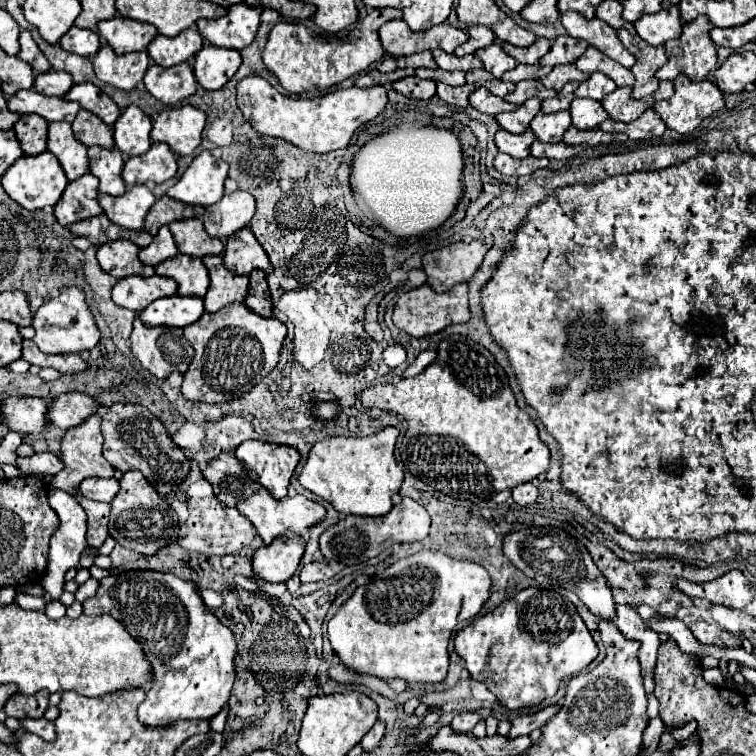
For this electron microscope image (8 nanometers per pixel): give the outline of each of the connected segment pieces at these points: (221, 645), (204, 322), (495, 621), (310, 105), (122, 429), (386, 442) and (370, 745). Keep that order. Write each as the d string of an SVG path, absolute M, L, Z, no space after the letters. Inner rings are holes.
M127 571L113 587L113 575L109 575L99 581L95 597L85 601L83 613L109 613L143 647L153 667L153 681L147 699L139 705L141 723L169 725L177 719L211 719L229 701L235 683L235 637L205 607L193 581L157 571L145 571L145 575Z
M231 303L217 313L203 313L203 317L185 327L183 335L193 345L195 357L183 375L181 393L193 403L227 403L243 393L251 391L261 379L275 369L279 361L279 349L283 345L287 327L275 317L259 317L245 307L245 303ZM227 335L227 349L225 349ZM223 349L223 361L209 361L207 355L215 355Z
M533 587L519 591L519 595L507 599L491 613L477 617L473 623L457 631L455 651L467 663L467 671L471 673L471 677L475 681L481 681L507 709L531 707L539 705L545 699L551 699L565 677L577 675L599 655L597 643L593 641L575 605L569 599L561 597L557 591Z
M245 77L237 85L237 105L243 117L257 129L261 135L279 137L295 143L297 147L311 153L329 153L341 147L347 147L353 131L371 119L375 119L387 105L387 91L381 85L359 89L337 89L323 97L299 99L281 95L267 79L263 77Z
M113 403L103 413L101 431L105 437L103 457L119 471L139 469L161 497L171 495L187 479L191 471L189 457L173 443L163 421L151 415L147 407L133 403Z
M385 427L369 437L335 435L311 447L309 459L299 475L299 483L321 499L329 501L339 513L379 517L391 511L393 495L403 483L403 471L395 461L393 449L399 435L397 427Z
M377 721L377 723L371 727L371 731L361 739L363 751L373 751L373 749L379 745L379 741L383 739L383 731L385 731L385 725L383 725L381 721Z

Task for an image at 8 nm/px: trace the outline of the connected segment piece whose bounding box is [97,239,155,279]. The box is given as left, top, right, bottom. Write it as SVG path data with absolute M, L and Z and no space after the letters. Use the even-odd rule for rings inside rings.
M117 239L117 241L109 241L109 243L101 245L97 251L97 259L99 259L101 269L111 273L117 279L127 277L121 273L147 273L147 275L155 273L153 267L139 261L137 253L139 253L139 247L135 243ZM115 273L119 273L119 275L115 275Z

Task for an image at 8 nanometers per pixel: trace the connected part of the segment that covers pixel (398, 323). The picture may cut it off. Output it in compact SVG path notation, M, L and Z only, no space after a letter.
M425 283L425 285L417 287L413 291L407 291L407 293L403 293L399 297L399 301L395 303L393 323L395 323L395 327L403 329L411 337L425 337L425 335L433 335L433 333L453 325L453 321L469 321L471 319L471 311L469 311L467 293L469 293L467 283L455 285L451 291L445 291L445 293L435 293Z

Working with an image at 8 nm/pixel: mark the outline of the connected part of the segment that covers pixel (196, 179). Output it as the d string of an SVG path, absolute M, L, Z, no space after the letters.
M201 151L167 195L187 205L209 207L223 197L227 169L223 159L215 159L211 151Z

